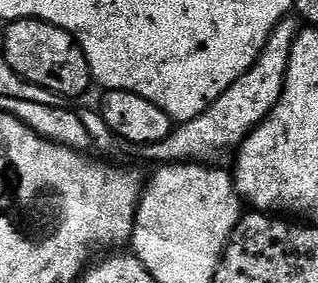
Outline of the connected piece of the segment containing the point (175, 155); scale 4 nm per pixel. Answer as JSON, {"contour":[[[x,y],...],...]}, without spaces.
{"contour":[[[294,17],[281,19],[257,61],[209,109],[200,113],[200,117],[177,124],[167,139],[149,144],[145,148],[147,157],[162,163],[178,163],[181,159],[218,159],[225,151],[233,152],[241,147],[280,101],[290,65],[290,51],[300,30],[297,22],[299,20]]]}

